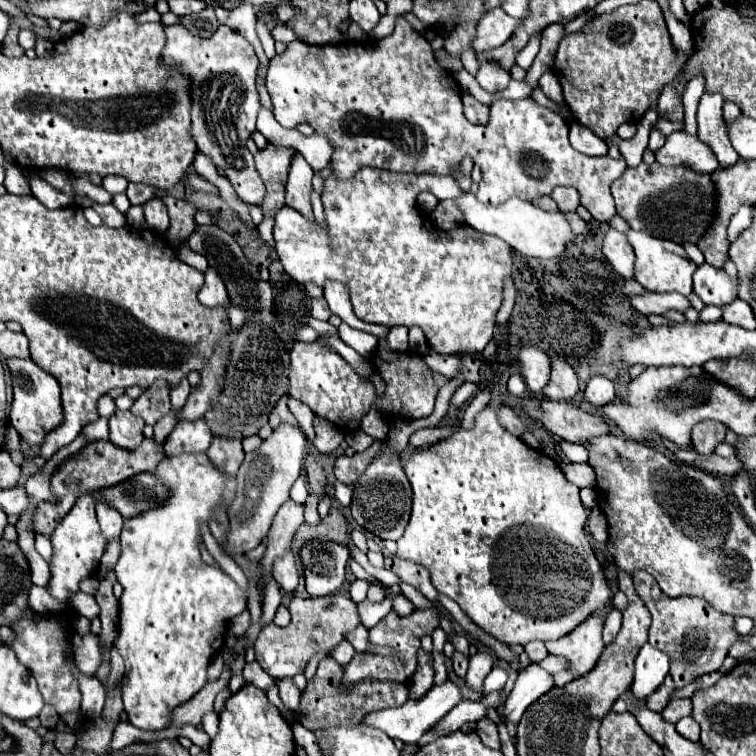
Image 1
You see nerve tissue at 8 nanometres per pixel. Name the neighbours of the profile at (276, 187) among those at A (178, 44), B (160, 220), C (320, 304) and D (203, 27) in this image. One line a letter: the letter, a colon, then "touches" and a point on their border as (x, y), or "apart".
A: touches (261, 179)
B: apart
C: apart
D: apart

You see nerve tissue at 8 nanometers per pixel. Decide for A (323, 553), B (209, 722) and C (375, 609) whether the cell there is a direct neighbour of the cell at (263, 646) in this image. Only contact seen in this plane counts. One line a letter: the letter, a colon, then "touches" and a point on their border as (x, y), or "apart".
A: touches (326, 594)
B: apart
C: touches (359, 614)

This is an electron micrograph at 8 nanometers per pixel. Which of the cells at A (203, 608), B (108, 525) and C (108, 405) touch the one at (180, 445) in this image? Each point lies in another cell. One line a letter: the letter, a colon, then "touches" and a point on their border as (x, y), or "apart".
A: touches (186, 452)
B: apart
C: apart

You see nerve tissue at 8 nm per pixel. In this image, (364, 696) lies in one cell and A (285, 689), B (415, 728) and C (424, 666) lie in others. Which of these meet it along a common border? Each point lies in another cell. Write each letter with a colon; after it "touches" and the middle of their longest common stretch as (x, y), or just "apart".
A: touches (299, 702)
B: touches (385, 708)
C: touches (408, 690)

